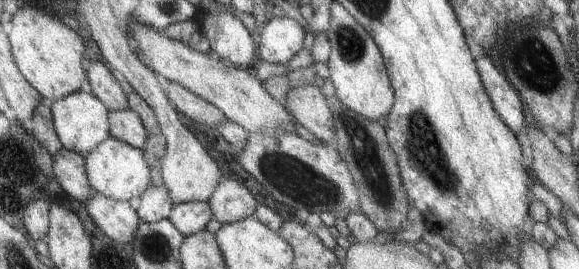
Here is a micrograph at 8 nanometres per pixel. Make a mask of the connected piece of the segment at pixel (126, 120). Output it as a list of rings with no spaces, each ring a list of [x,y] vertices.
[[[129,108],[109,111],[109,132],[112,137],[142,149],[148,132],[139,115]]]

